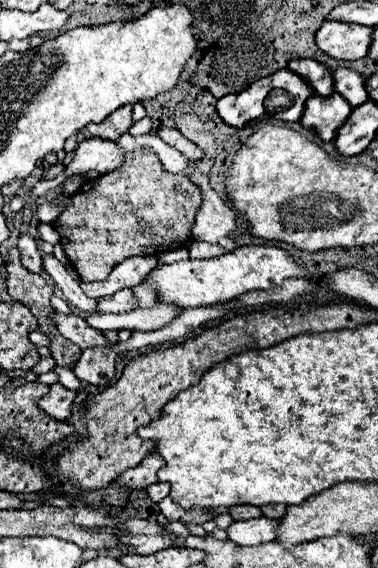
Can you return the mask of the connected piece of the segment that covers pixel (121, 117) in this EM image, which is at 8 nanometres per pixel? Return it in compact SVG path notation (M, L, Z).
M126 104L116 112L112 112L112 116L108 116L108 120L100 122L100 124L88 124L88 130L92 136L104 138L104 140L118 140L124 132L133 124L132 120L133 106Z

